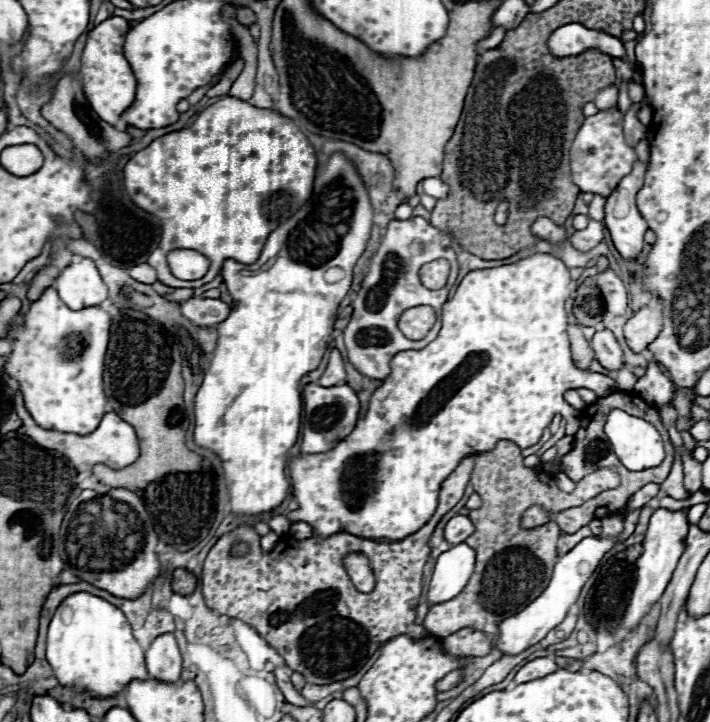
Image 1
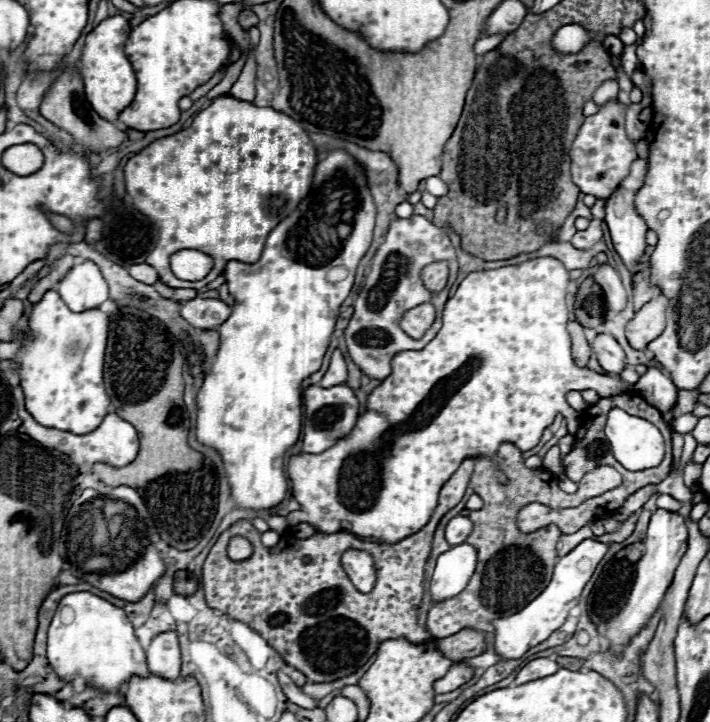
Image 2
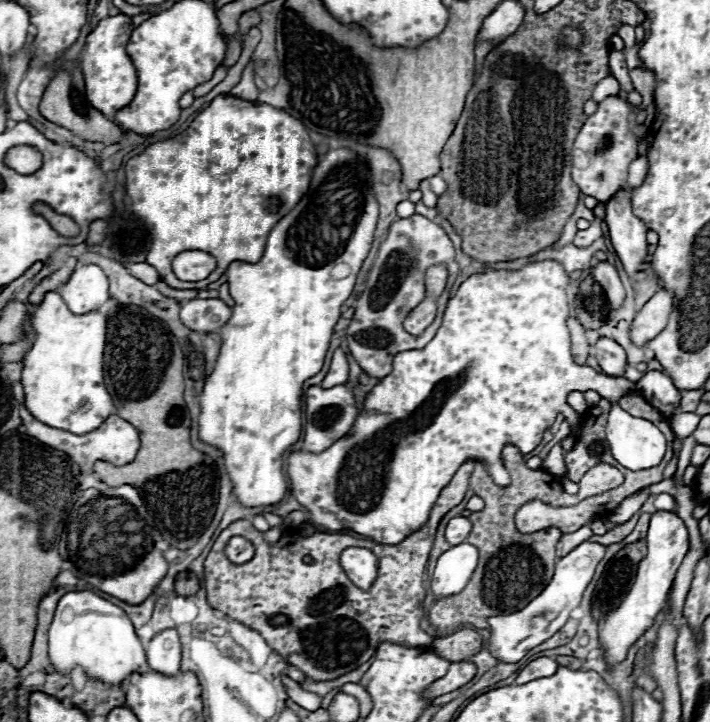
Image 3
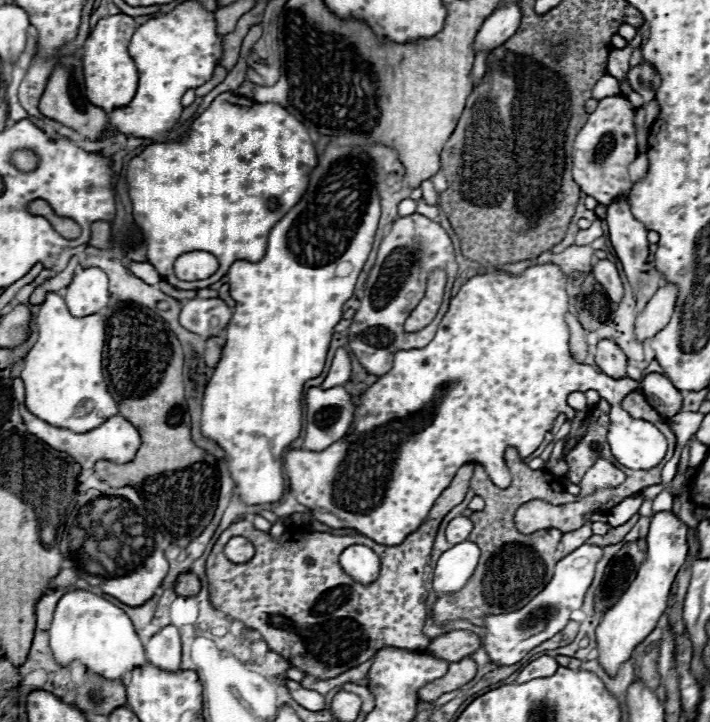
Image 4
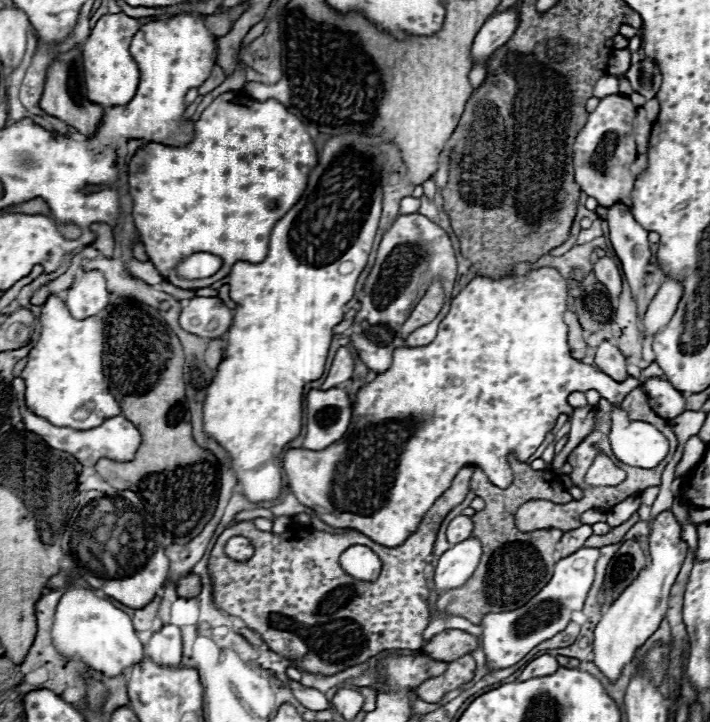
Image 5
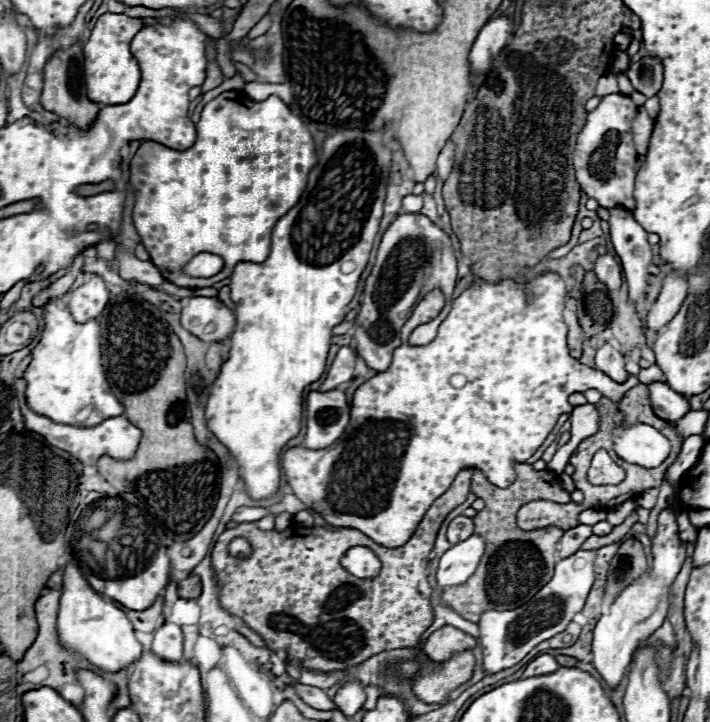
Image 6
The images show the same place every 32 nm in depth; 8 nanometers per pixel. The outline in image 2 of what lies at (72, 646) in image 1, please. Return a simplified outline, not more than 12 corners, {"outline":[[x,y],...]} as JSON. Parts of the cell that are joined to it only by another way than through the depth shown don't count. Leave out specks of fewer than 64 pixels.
{"outline":[[60,600],[48,662],[100,692],[148,676],[122,608]]}

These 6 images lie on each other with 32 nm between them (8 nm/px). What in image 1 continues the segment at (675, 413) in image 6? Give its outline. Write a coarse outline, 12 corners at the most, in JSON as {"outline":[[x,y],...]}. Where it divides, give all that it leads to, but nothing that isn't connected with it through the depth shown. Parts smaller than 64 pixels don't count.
{"outline":[[648,362],[646,374],[634,392],[662,408],[672,402],[674,384],[656,362]]}

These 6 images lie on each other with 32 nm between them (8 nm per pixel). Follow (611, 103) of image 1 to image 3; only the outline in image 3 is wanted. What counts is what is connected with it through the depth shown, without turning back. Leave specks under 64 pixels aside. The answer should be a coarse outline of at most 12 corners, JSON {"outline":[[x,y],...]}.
{"outline":[[604,78],[592,94],[598,104],[610,96],[618,96],[618,82]]}

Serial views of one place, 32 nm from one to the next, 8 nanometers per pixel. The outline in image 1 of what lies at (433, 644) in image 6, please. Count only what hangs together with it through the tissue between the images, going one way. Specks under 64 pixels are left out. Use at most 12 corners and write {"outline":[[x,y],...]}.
{"outline":[[462,628],[442,640],[452,656],[486,656],[492,638]]}

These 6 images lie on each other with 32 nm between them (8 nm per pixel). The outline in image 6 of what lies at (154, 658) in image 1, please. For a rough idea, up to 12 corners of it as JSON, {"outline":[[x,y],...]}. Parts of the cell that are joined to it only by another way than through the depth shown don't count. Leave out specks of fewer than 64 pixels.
{"outline":[[162,624],[150,652],[160,660],[182,660],[182,630]]}

